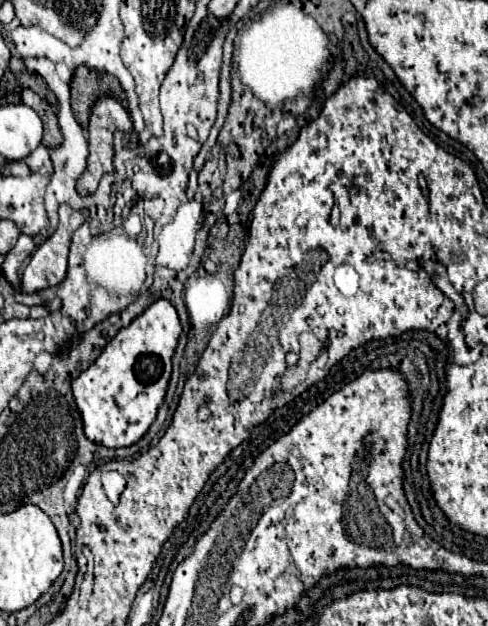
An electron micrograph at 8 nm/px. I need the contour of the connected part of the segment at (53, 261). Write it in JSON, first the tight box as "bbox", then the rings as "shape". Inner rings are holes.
{"bbox":[21,204,89,294],"shape":[[[63,204],[59,208],[59,226],[57,230],[31,254],[31,260],[29,264],[25,266],[23,270],[23,278],[21,278],[21,290],[33,294],[33,292],[39,292],[43,288],[51,288],[51,286],[57,286],[65,280],[65,274],[67,274],[67,254],[69,254],[69,246],[71,246],[71,238],[73,238],[73,232],[89,218],[89,212],[85,208],[81,210],[73,210],[69,204]]]}

